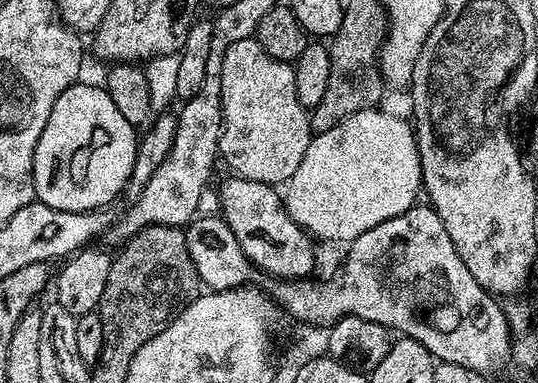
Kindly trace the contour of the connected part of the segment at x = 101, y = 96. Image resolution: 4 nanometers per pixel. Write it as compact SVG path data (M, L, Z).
M78 81L68 87L55 101L47 125L35 145L33 158L33 193L40 202L51 205L51 209L64 211L99 211L110 206L109 202L124 192L133 166L137 160L138 132L129 124L127 117L115 109L115 101L105 92L104 86L88 87Z

